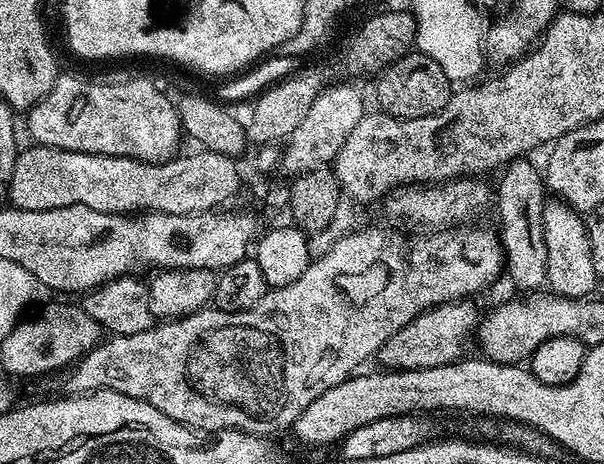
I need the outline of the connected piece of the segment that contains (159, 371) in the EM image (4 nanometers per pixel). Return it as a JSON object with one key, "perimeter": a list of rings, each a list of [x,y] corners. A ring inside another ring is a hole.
{"perimeter":[[[461,225],[443,231],[432,231],[429,239],[416,239],[413,243],[399,243],[392,239],[388,231],[380,227],[368,227],[365,231],[352,231],[344,235],[324,256],[313,258],[309,263],[306,273],[298,277],[298,281],[290,281],[290,285],[282,285],[268,290],[266,297],[254,305],[254,309],[246,309],[242,313],[226,313],[215,309],[196,311],[193,315],[184,315],[181,319],[160,321],[146,332],[133,333],[130,336],[112,335],[107,341],[102,341],[90,353],[86,353],[75,364],[74,369],[67,372],[64,379],[65,392],[68,395],[78,395],[90,391],[117,391],[126,397],[134,397],[154,405],[166,417],[191,427],[197,433],[215,433],[218,431],[245,431],[247,435],[262,435],[272,437],[275,431],[283,427],[291,428],[296,418],[314,401],[314,397],[322,397],[326,389],[334,389],[342,381],[352,378],[354,372],[363,365],[367,359],[375,356],[376,350],[402,325],[410,325],[414,317],[418,317],[423,311],[432,307],[441,307],[444,303],[454,303],[458,299],[476,297],[479,291],[484,291],[499,275],[505,266],[504,252],[500,244],[500,236],[495,230],[487,231],[484,227],[472,227],[474,225]]]}

